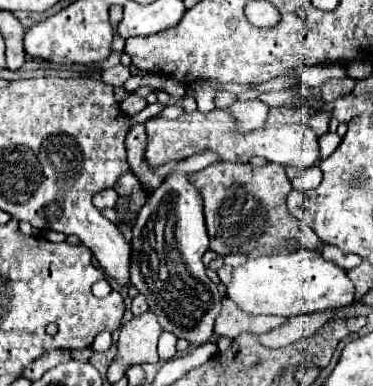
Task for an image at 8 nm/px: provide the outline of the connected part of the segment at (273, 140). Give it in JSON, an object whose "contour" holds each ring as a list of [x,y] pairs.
{"contour":[[[213,108],[211,112],[189,112],[185,116],[179,116],[175,120],[155,117],[145,122],[147,126],[147,150],[145,150],[145,162],[149,168],[163,166],[171,160],[185,160],[187,156],[199,154],[199,152],[215,152],[219,156],[219,162],[235,162],[235,164],[247,164],[251,156],[263,156],[269,162],[277,162],[281,166],[295,166],[295,168],[309,168],[319,158],[319,144],[317,134],[305,126],[303,122],[291,122],[291,124],[277,124],[277,126],[263,126],[255,132],[239,132],[239,124],[231,120],[231,112],[227,108]]]}

